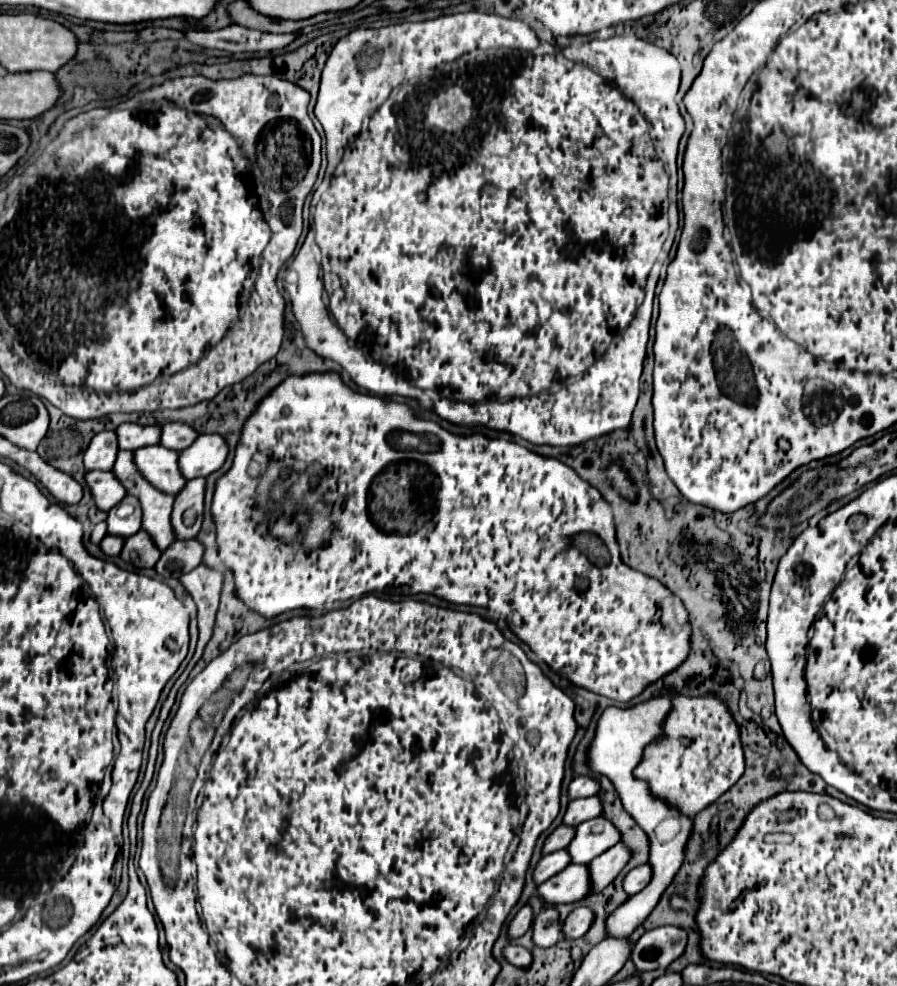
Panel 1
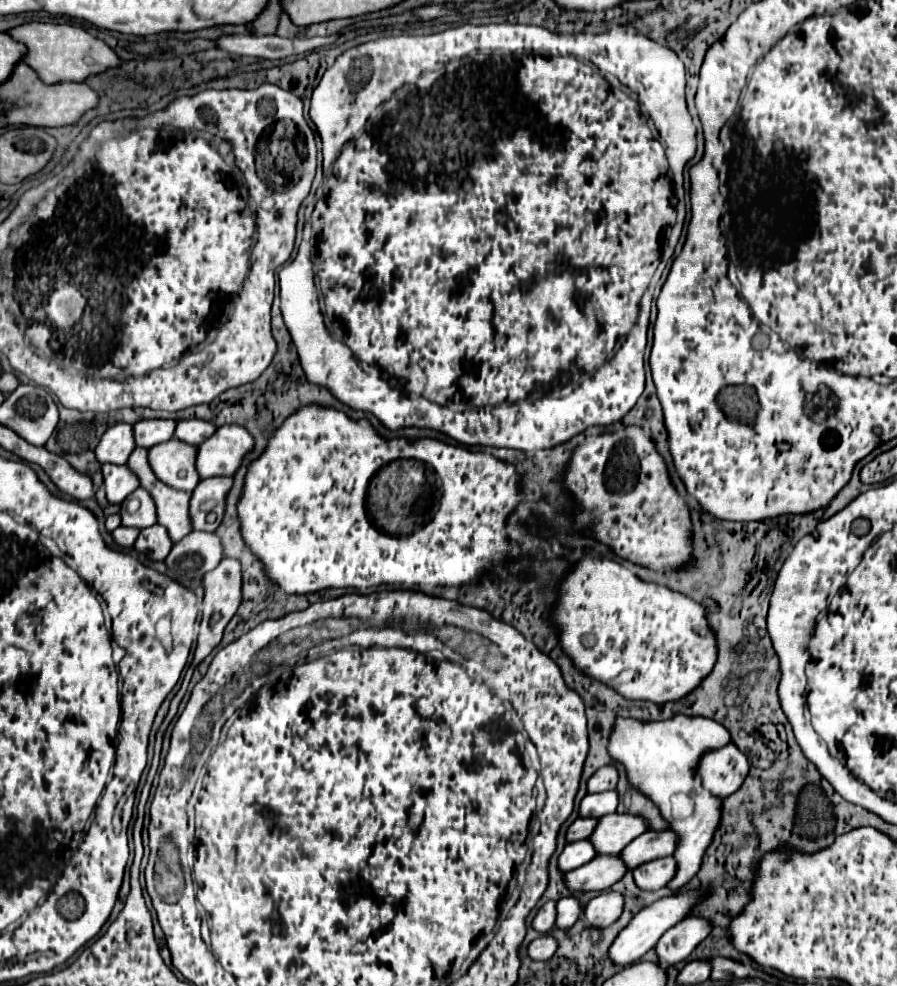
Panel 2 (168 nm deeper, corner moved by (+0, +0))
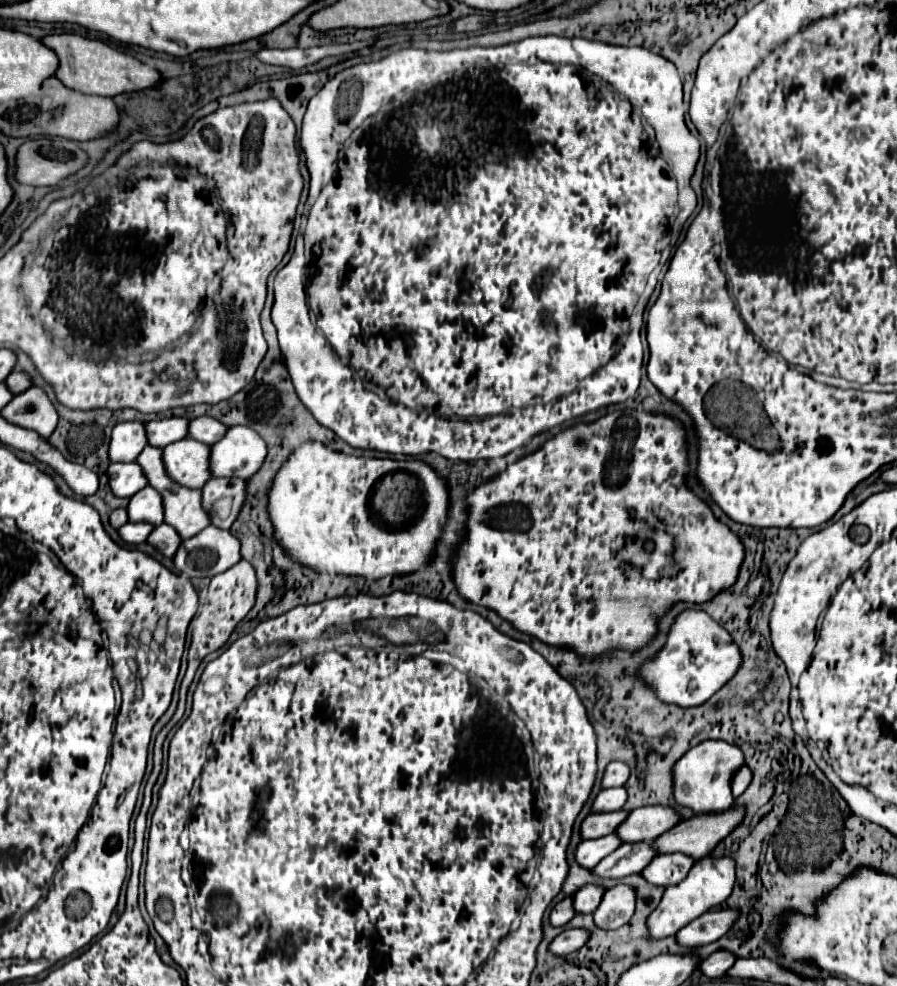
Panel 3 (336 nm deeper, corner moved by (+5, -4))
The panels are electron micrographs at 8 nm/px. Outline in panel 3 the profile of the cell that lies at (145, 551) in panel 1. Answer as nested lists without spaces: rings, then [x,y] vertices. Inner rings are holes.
[[[161,524],[161,526],[157,526],[157,528],[149,534],[147,544],[151,544],[153,548],[157,548],[163,556],[171,558],[171,556],[177,552],[177,548],[179,548],[181,542],[179,542],[179,536],[175,534],[175,530],[173,530],[171,526]]]

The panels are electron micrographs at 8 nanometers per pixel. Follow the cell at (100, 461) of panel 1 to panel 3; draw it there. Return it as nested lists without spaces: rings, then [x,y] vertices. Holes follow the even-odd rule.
[[[143,422],[117,424],[113,428],[111,442],[109,442],[109,460],[111,462],[135,462],[143,446],[147,446]]]

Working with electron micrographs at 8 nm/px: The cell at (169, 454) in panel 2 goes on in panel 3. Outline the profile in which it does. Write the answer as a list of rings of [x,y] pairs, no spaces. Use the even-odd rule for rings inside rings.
[[[183,438],[163,448],[163,466],[167,476],[185,488],[199,490],[207,478],[211,478],[207,470],[207,450],[201,442],[193,438]]]

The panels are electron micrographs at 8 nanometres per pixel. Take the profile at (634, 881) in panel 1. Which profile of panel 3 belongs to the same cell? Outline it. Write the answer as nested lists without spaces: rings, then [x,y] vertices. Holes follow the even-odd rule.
[[[661,854],[643,868],[641,876],[653,886],[667,888],[685,880],[693,862],[695,860],[687,858],[685,854]]]

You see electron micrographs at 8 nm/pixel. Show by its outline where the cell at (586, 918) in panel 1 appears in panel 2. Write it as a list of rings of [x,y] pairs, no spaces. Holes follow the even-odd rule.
[[[602,892],[600,896],[596,896],[586,904],[584,918],[588,926],[594,924],[596,928],[606,928],[612,922],[616,922],[622,912],[624,912],[624,896],[616,892]]]

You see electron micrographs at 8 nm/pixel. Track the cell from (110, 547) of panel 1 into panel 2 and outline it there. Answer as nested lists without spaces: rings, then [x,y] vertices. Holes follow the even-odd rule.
[[[120,526],[120,528],[116,528],[112,532],[116,544],[120,544],[122,548],[132,548],[136,538],[138,538],[138,534],[140,534],[140,530],[132,530],[132,528],[124,528],[124,526]]]

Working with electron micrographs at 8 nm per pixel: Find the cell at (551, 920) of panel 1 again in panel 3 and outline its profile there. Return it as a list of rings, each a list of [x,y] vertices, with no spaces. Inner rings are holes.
[[[583,886],[575,896],[573,896],[573,910],[575,914],[593,914],[595,906],[599,906],[603,896],[603,888],[599,886]]]

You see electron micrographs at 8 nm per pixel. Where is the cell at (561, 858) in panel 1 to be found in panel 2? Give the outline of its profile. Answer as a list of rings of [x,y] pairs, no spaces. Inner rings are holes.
[[[580,840],[580,842],[570,842],[566,844],[564,852],[558,858],[558,866],[562,872],[570,872],[576,870],[580,866],[584,866],[586,862],[590,862],[596,856],[596,848],[592,846],[590,840]]]

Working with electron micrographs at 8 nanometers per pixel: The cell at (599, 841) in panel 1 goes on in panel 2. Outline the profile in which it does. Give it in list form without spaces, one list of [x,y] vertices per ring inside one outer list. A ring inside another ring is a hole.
[[[606,814],[600,818],[590,842],[598,854],[620,854],[628,842],[648,832],[648,822],[636,814]]]

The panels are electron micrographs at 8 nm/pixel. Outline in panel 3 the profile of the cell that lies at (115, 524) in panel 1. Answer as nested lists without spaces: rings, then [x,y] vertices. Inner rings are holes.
[[[145,486],[139,490],[127,506],[129,522],[145,522],[151,526],[163,524],[163,504],[159,498],[159,492],[153,490],[151,486]]]

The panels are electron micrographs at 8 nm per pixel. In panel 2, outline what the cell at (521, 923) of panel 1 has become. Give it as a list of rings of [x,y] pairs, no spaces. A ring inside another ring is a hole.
[[[546,902],[546,904],[538,910],[538,914],[536,914],[536,918],[534,918],[534,928],[536,928],[538,932],[546,934],[546,932],[550,932],[550,930],[554,928],[554,922],[556,922],[556,902]]]

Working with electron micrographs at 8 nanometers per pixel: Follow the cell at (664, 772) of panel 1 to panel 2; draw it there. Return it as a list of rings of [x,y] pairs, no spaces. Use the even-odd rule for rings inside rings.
[[[728,744],[722,750],[708,752],[702,758],[698,776],[704,782],[704,788],[708,788],[716,796],[726,798],[742,786],[748,770],[748,758],[734,744]]]

